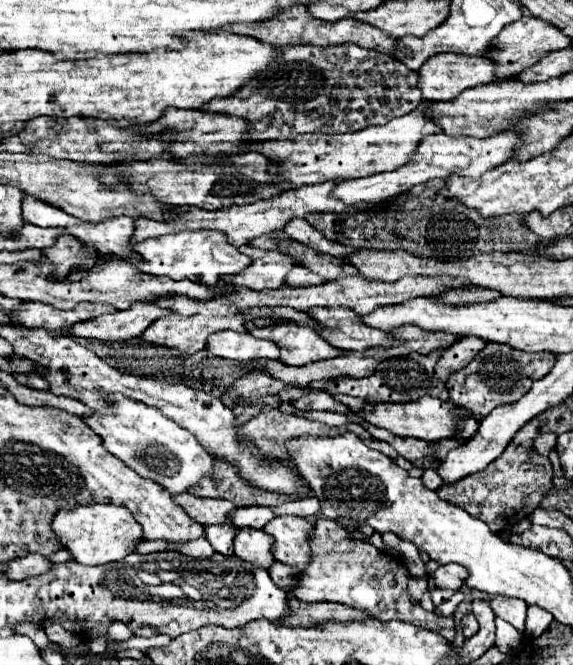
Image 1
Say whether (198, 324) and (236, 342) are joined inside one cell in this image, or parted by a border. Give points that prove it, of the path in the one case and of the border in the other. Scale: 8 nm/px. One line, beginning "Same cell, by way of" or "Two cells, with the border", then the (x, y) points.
Two cells, with the border (204, 350), (208, 338), (212, 336), (213, 333), (221, 332), (224, 330), (238, 331), (239, 333), (246, 332)

